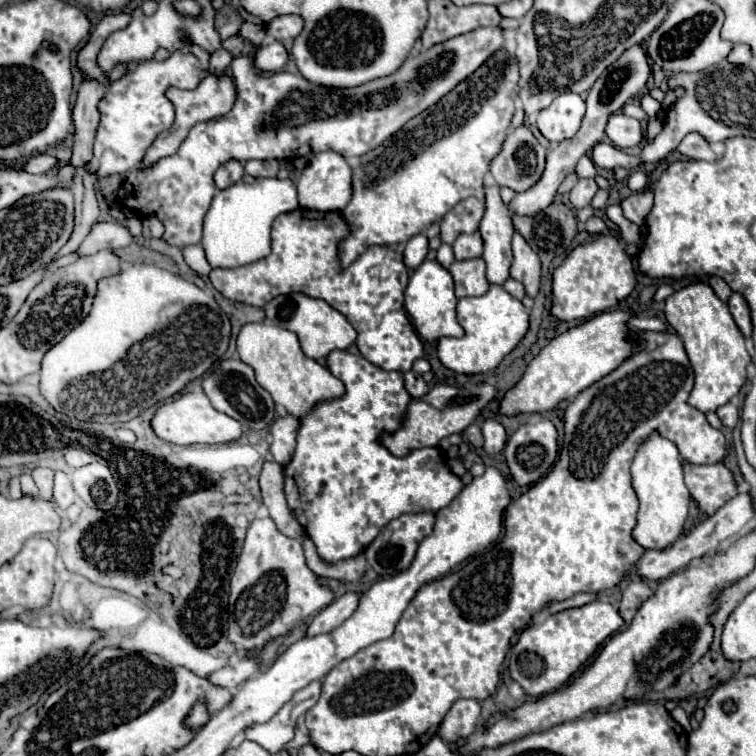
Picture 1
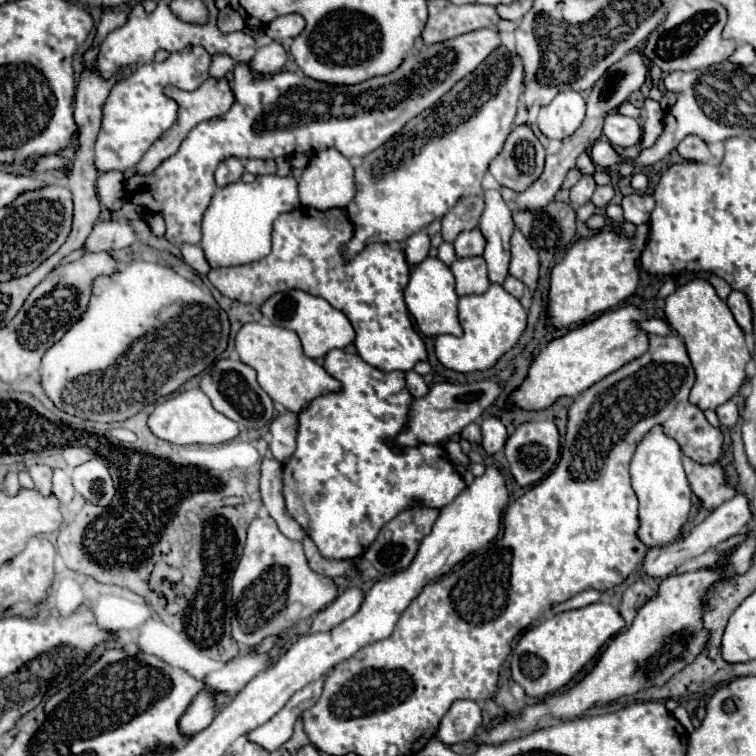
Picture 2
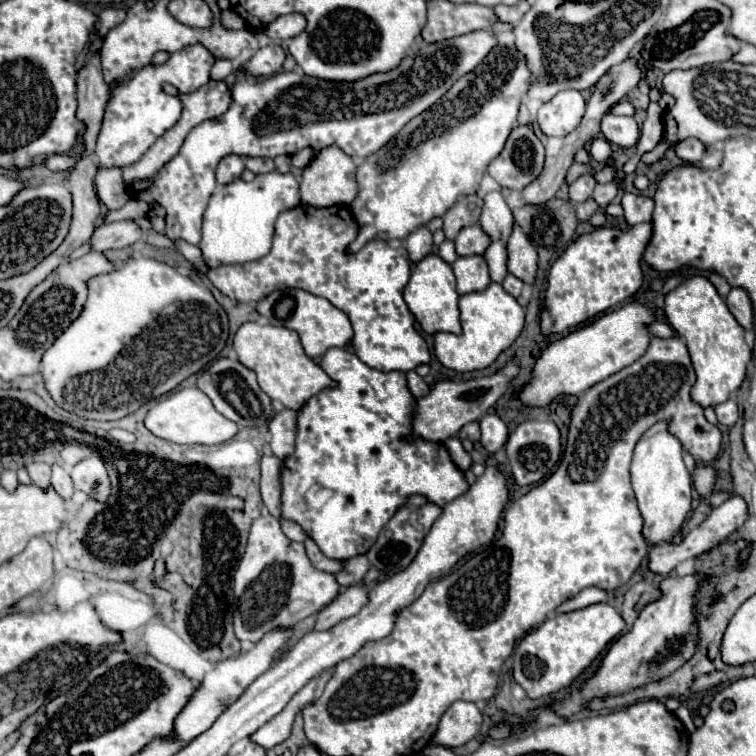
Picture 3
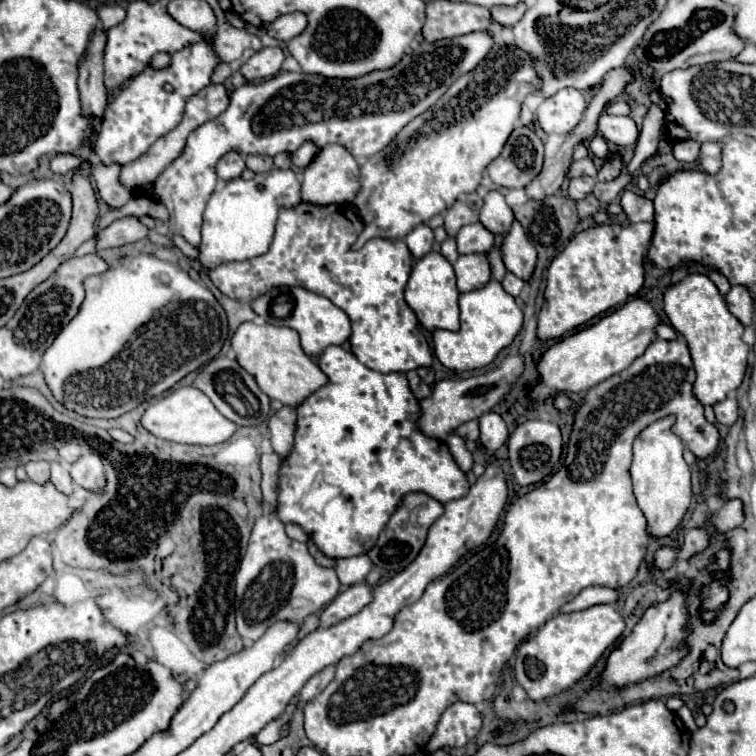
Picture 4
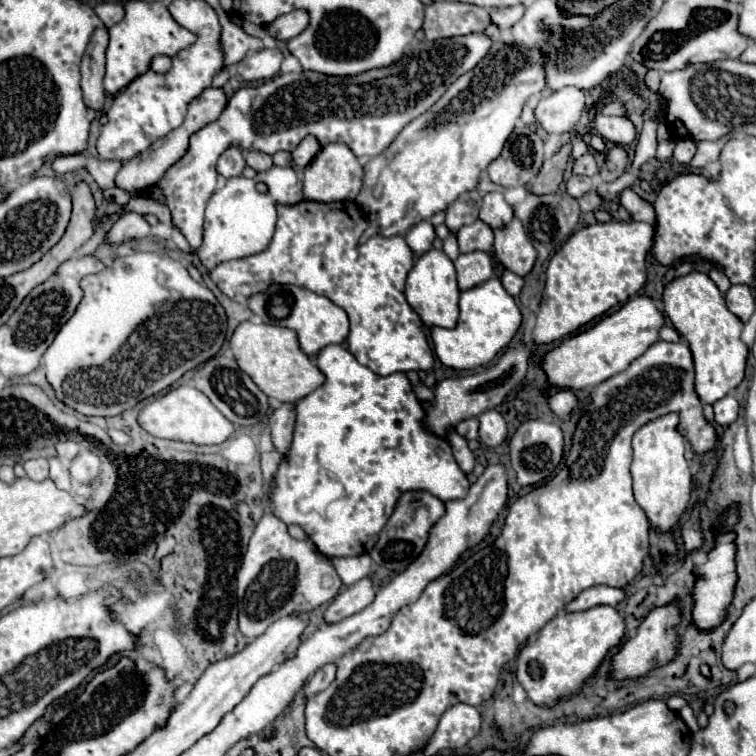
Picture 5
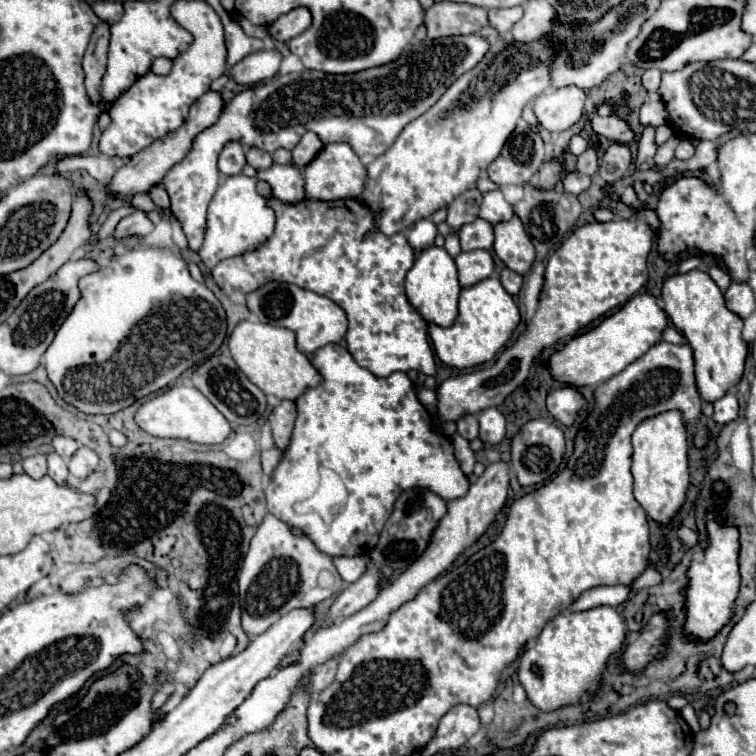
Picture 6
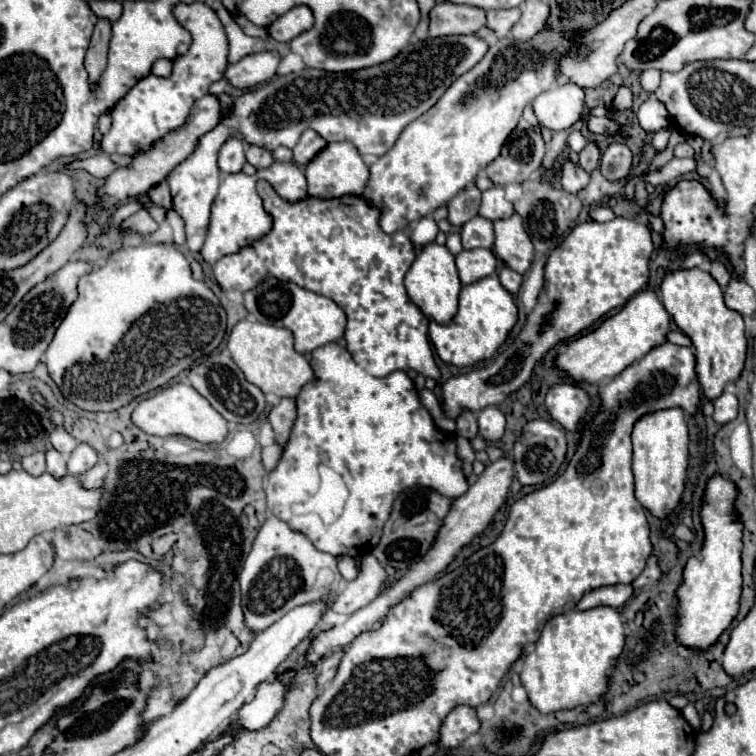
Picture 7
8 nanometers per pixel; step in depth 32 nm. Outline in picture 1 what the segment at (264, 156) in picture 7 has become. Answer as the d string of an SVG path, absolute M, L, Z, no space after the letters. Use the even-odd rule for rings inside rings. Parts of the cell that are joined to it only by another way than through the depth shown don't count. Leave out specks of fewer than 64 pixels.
M248 160L244 162L244 170L246 174L254 178L274 178L280 170L280 162L278 160Z

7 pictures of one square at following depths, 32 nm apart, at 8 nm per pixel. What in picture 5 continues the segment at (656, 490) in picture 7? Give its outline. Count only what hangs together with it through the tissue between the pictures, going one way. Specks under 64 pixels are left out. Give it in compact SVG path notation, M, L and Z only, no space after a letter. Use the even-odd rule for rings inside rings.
M668 414L648 422L634 434L634 462L632 462L632 480L634 480L634 498L644 510L650 526L656 532L668 532L684 514L690 492L692 492L692 474L684 458L684 438L676 430L678 416Z

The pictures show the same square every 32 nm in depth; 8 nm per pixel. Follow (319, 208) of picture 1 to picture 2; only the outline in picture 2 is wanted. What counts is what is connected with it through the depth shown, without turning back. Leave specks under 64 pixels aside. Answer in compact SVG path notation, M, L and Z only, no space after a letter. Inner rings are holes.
M334 148L322 150L314 154L314 158L304 168L298 182L298 192L300 192L300 204L306 208L316 208L316 210L346 208L354 196L354 168L350 166L348 158L344 158L338 150Z

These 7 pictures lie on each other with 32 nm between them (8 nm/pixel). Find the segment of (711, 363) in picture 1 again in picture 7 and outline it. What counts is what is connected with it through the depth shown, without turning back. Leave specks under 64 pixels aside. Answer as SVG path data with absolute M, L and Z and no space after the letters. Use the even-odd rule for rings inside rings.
M700 268L676 270L666 274L662 286L662 304L672 316L676 326L692 340L696 350L696 374L706 400L716 400L728 382L740 378L744 360L746 360L746 338L744 338L744 320L738 312L732 312L724 304L724 296L716 280Z

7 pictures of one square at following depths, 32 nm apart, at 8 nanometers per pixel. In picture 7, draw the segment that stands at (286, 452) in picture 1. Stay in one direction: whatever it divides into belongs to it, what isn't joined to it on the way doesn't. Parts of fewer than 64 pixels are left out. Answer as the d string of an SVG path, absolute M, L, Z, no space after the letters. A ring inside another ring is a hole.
M282 398L278 406L274 406L268 414L268 420L274 428L274 436L276 436L276 444L278 446L286 446L290 432L292 432L292 424L296 420L296 404L292 398Z

